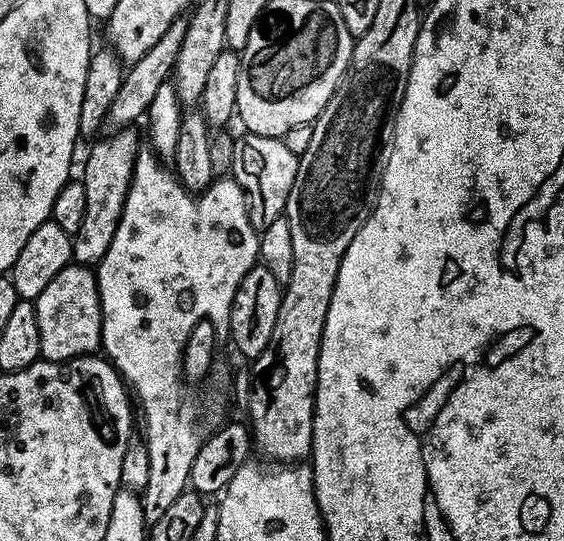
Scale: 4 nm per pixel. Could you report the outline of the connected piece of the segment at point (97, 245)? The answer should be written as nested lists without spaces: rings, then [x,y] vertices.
[[[128,127],[110,131],[110,136],[102,135],[85,160],[83,183],[87,190],[87,206],[83,210],[83,223],[77,232],[72,233],[73,259],[76,263],[86,266],[100,264],[111,246],[111,238],[115,238],[115,230],[119,230],[119,218],[125,209],[139,149],[133,131],[132,127]]]

